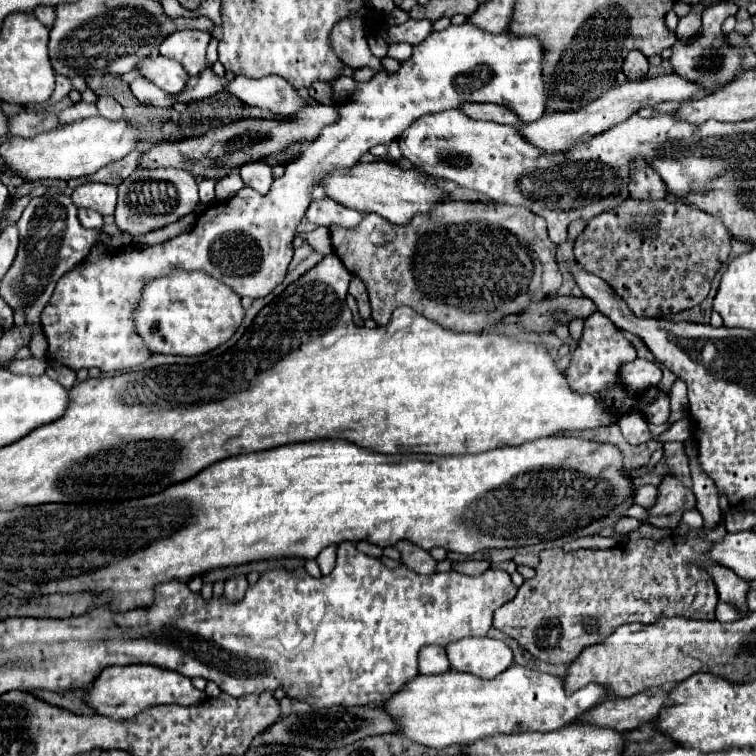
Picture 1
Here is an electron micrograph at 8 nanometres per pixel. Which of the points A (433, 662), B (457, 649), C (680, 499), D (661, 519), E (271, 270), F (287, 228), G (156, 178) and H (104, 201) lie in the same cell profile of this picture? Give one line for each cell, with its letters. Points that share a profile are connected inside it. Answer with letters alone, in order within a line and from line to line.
A
B
C D
E F
G
H

